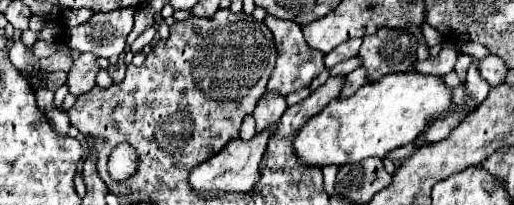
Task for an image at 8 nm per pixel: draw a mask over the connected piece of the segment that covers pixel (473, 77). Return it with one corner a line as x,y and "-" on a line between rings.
476,60
476,62
468,68
468,72
466,72
466,90
468,90
468,92
476,98
476,102
480,104
480,102
488,96
486,92
490,90
490,86
488,86
486,80
482,80
476,64
478,64
478,60

